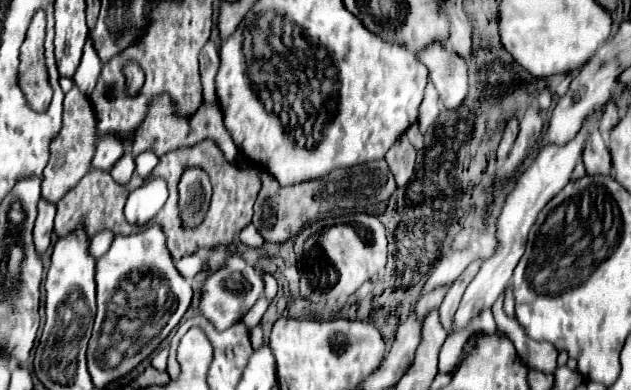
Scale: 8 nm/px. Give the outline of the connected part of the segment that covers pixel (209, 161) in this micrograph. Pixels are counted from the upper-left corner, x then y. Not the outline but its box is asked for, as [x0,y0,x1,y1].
[149,140,261,260]

